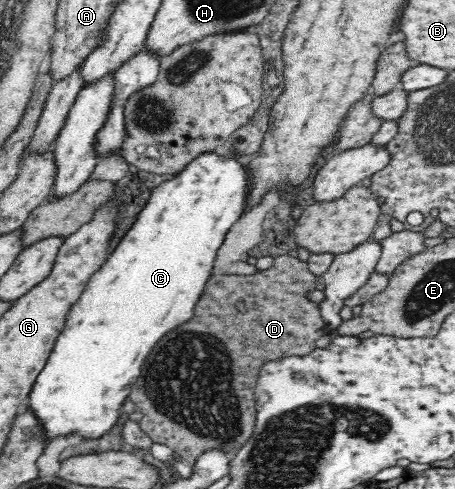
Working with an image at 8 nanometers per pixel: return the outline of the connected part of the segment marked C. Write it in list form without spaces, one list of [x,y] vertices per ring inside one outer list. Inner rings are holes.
[[[231,149],[224,155],[211,150],[199,154],[185,169],[153,187],[135,223],[70,307],[69,319],[64,323],[55,349],[34,383],[27,405],[44,423],[48,441],[69,433],[81,433],[84,439],[99,438],[115,425],[153,346],[167,332],[192,318],[193,310],[212,277],[219,248],[229,229],[247,210],[251,179],[250,165],[241,161],[241,154]]]

